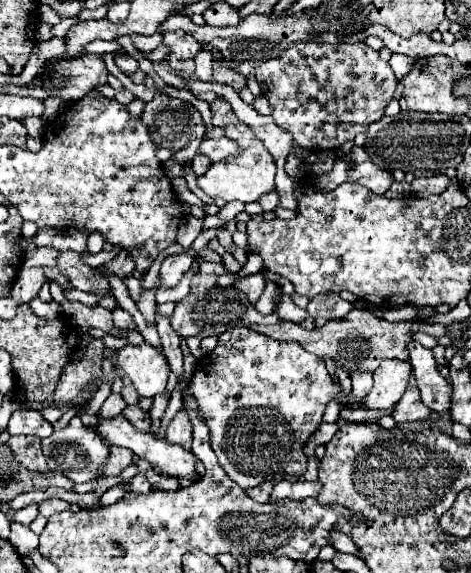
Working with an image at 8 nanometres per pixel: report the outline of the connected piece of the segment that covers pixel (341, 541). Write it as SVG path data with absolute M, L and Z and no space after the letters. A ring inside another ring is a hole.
M335 531L333 535L329 535L329 543L337 549L337 551L341 551L341 553L349 553L349 555L353 555L353 557L361 557L361 551L353 545L353 539L349 539L345 533L341 533L341 531Z

